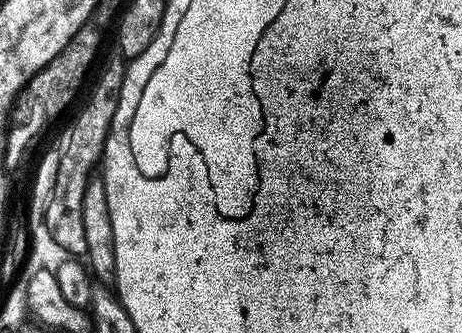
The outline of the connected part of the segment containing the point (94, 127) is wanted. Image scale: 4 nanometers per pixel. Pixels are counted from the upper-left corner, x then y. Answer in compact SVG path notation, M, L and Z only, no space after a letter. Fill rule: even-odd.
M116 60L98 75L89 102L82 107L81 114L58 135L57 142L53 145L51 180L54 187L51 203L47 203L45 221L52 238L68 255L85 255L87 251L83 231L83 197L90 178L98 168L101 152L105 150L111 119L115 119L115 107L119 107L119 91L123 87L126 62Z

